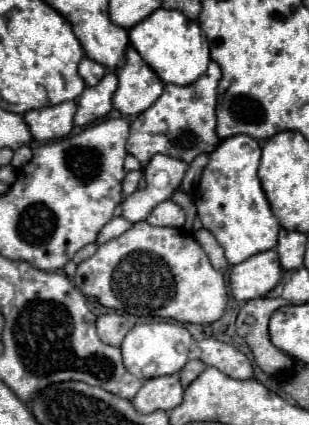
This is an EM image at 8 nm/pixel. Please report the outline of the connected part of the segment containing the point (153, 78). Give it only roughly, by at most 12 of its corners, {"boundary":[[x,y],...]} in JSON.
{"boundary":[[127,46],[117,68],[113,106],[141,114],[163,92],[163,82]]}

